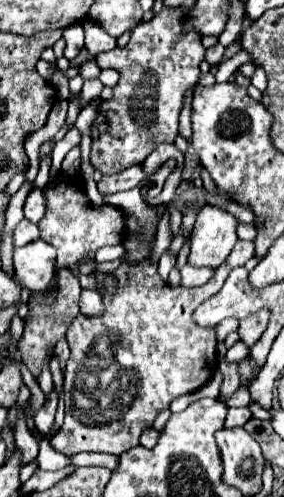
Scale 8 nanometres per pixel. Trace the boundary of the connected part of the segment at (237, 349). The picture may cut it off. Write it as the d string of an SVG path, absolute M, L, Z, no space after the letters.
M237 341L233 347L227 349L227 359L231 359L231 361L241 361L243 357L247 357L247 353L249 353L249 347L247 347L243 341Z

